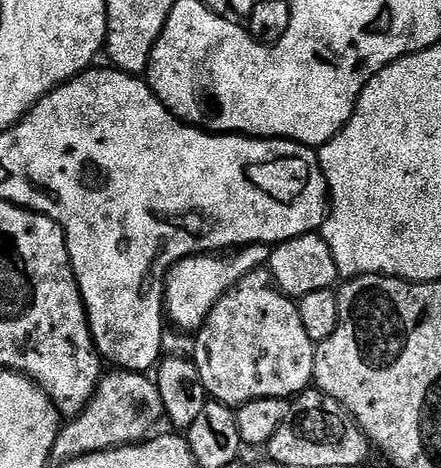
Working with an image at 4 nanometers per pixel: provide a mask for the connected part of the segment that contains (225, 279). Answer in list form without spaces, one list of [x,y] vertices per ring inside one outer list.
[[[249,246],[241,249],[227,262],[224,256],[193,256],[184,258],[168,273],[168,281],[164,288],[164,300],[166,314],[172,318],[184,330],[195,332],[200,325],[212,315],[214,304],[227,292],[231,286],[242,276],[246,276],[252,270],[259,270],[268,261],[270,250],[267,246]]]

